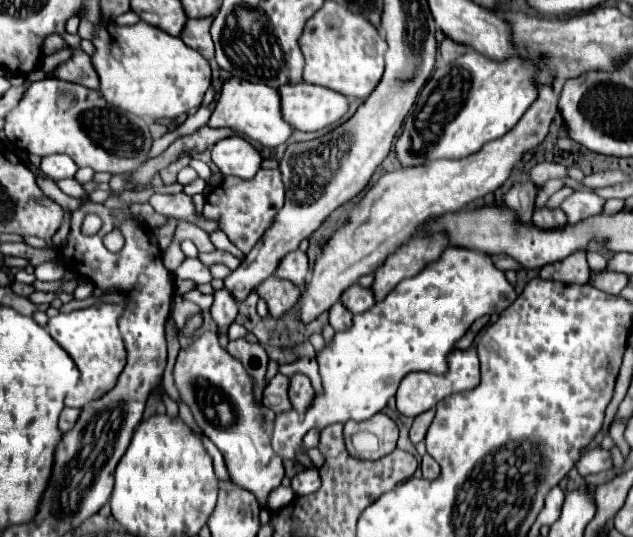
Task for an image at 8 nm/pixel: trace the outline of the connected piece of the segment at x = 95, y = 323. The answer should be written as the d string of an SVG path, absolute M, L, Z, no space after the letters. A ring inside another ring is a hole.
M97 302L89 308L75 310L75 312L69 312L69 314L59 312L57 316L49 318L47 332L73 358L73 362L77 364L77 368L81 372L81 378L79 378L77 386L65 398L65 406L83 408L87 402L103 396L105 392L109 392L109 388L115 384L121 370L125 368L125 346L123 346L121 332L117 328L119 314L121 314L119 304ZM79 350L83 350L83 352L79 352Z

